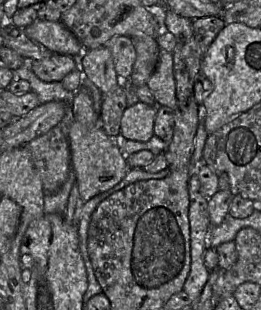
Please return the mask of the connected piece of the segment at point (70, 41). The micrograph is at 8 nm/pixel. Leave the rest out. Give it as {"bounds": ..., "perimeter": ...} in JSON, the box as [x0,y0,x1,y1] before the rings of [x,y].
{"bounds":[24,19,84,65],"perimeter":[[[38,19],[25,27],[24,33],[30,40],[43,45],[52,53],[72,56],[79,65],[84,47],[61,21],[52,22]]]}

